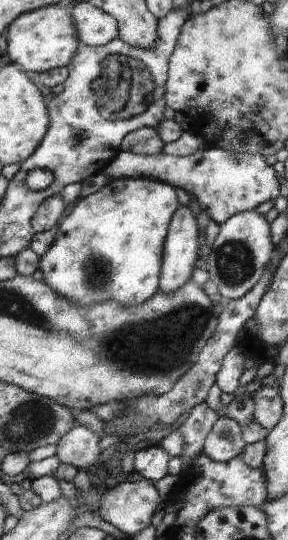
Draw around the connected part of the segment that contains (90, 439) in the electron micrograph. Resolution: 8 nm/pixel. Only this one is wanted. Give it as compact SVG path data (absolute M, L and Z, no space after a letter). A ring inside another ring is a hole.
M71 426L71 430L67 430L67 434L63 434L63 440L57 442L57 460L59 464L69 464L75 466L75 470L89 470L91 466L99 466L95 464L99 452L99 442L101 442L101 434L91 432L85 426Z

